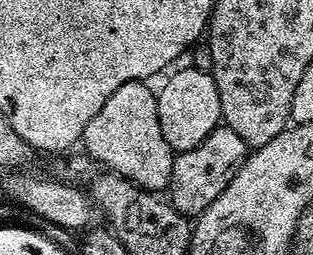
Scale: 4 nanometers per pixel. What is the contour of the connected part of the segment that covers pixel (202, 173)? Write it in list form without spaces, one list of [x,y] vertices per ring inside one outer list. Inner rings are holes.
[[[220,125],[197,145],[188,151],[181,151],[176,154],[173,161],[173,173],[171,174],[171,185],[169,188],[169,202],[177,209],[177,213],[188,217],[198,217],[221,193],[225,193],[225,185],[237,177],[241,165],[247,160],[249,148],[233,129]]]

